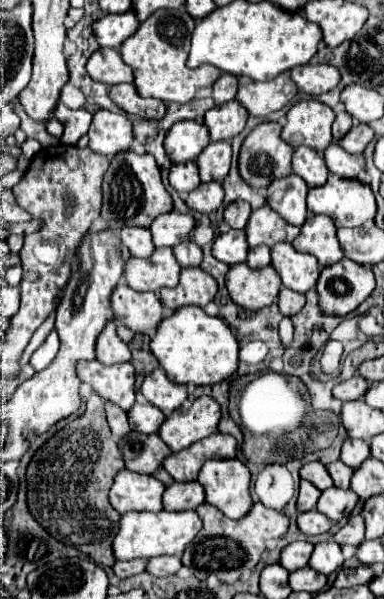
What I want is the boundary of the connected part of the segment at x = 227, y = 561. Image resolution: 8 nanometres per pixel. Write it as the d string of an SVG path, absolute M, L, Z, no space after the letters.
M256 501L242 519L238 519L238 521L226 519L226 525L224 525L224 513L208 503L202 503L196 509L196 513L202 519L202 529L200 529L198 537L194 537L194 541L190 541L190 545L186 545L186 549L182 553L182 565L192 569L194 577L202 579L202 581L208 579L208 575L224 571L224 569L240 569L242 565L248 565L248 561L250 561L250 567L254 567L260 561L262 551L266 549L264 543L268 539L282 537L288 529L288 517L262 505L260 501Z

